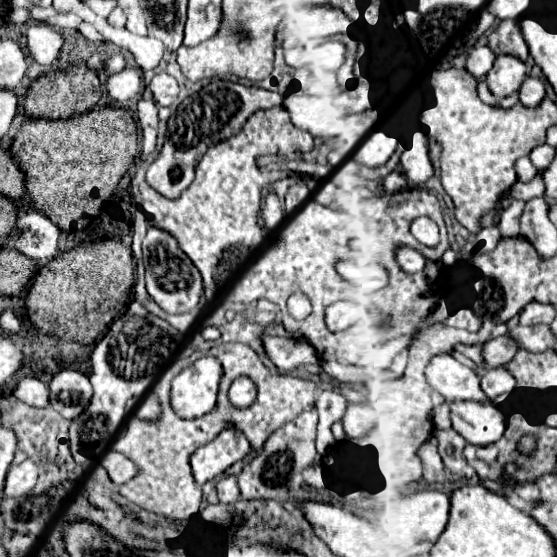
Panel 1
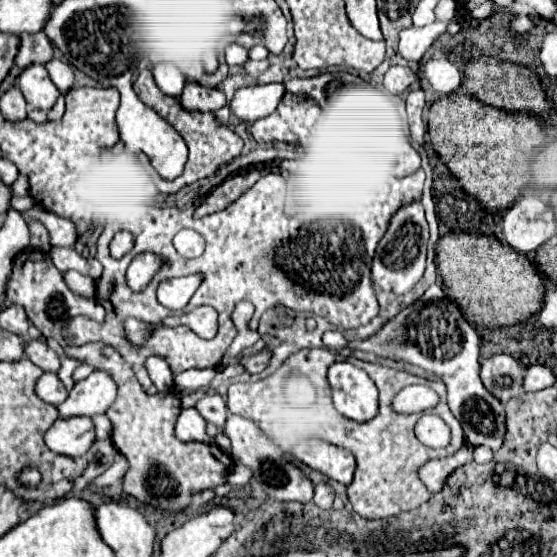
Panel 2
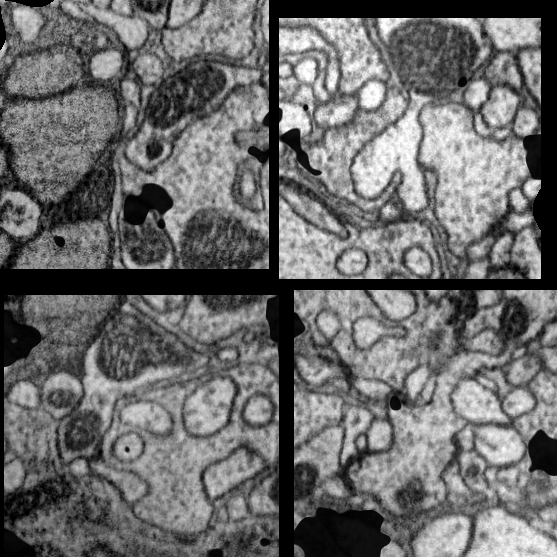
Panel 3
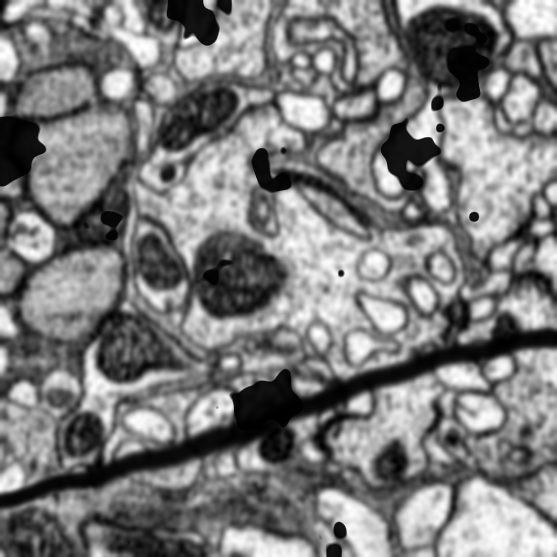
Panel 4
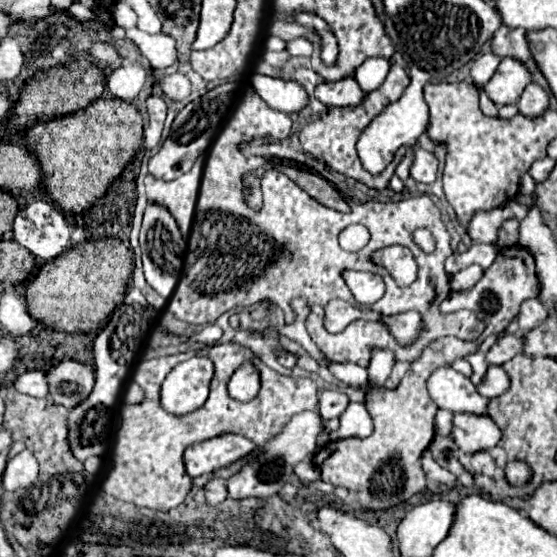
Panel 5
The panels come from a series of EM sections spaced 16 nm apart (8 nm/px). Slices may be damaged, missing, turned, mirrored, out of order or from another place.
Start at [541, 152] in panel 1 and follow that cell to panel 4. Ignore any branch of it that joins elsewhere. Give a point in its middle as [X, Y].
[556, 193]

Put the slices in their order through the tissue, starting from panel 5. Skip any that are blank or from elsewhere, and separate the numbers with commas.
5, 2, 4, 3, 1

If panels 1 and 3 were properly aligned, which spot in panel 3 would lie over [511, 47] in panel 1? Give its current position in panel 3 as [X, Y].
[505, 79]

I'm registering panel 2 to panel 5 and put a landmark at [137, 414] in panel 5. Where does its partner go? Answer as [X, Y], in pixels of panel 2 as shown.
[399, 422]

